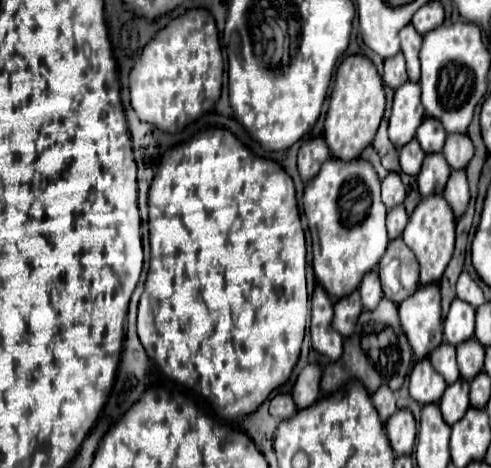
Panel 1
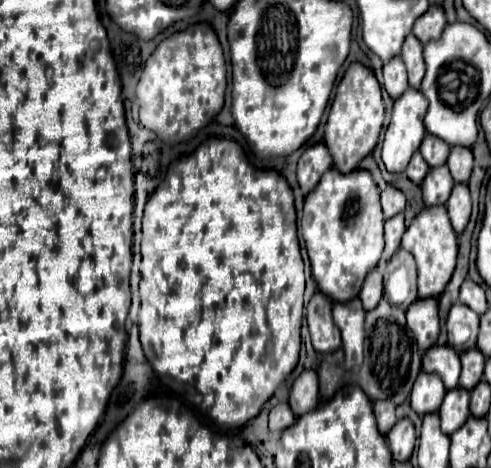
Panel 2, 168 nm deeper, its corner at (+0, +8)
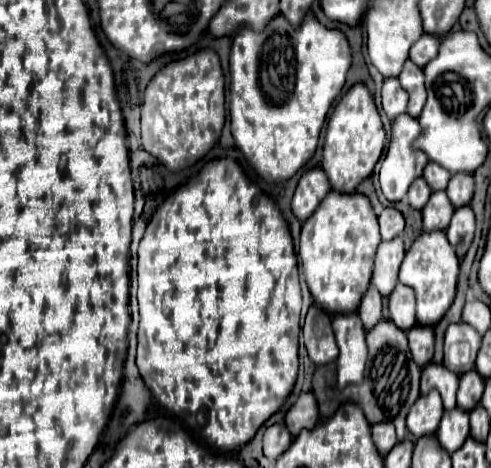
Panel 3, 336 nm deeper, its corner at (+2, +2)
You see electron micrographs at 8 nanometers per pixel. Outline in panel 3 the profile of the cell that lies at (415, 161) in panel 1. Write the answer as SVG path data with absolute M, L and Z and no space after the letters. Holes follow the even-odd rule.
M417 178L417 182L413 182L413 186L409 188L407 202L409 202L409 206L411 206L411 208L421 210L421 208L427 204L429 196L431 196L431 190L429 190L427 182L425 182L423 178Z

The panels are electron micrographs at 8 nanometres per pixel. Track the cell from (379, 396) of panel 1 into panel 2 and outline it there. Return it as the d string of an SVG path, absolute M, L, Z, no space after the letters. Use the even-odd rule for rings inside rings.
M375 400L373 402L373 410L375 410L375 416L377 416L377 424L379 424L379 430L383 434L387 434L391 430L391 426L397 422L397 416L395 416L395 404L391 400Z

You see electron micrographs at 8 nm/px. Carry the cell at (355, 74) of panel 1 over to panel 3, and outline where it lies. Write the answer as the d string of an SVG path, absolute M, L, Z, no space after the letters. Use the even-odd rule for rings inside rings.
M355 84L335 106L327 126L321 166L329 178L331 188L341 194L353 194L357 186L373 174L373 168L383 154L383 148L385 148L385 130L379 112L375 108L373 96L363 84Z

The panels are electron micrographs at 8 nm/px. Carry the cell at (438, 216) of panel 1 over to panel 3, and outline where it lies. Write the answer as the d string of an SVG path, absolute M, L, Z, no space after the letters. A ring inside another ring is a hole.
M435 230L433 234L423 232L409 252L405 254L405 260L399 270L399 282L413 288L417 298L417 324L421 326L435 326L441 322L445 312L451 308L457 288L457 276L459 276L459 258L455 250L449 246L449 240L445 232Z

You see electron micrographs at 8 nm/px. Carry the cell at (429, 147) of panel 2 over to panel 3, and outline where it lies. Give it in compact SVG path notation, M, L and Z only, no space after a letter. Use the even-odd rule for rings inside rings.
M429 162L429 164L425 166L423 178L425 178L425 182L429 184L429 188L431 188L433 192L437 192L437 190L445 190L445 188L447 188L451 174L449 174L447 170L441 170L441 166L437 166L435 162Z

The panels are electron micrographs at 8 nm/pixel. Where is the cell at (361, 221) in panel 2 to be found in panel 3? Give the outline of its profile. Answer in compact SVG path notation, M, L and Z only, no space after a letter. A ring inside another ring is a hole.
M331 190L325 202L313 212L313 218L303 222L299 242L299 262L305 272L305 282L317 306L327 314L357 312L363 294L369 288L375 250L381 244L377 234L377 216L371 202L363 194L337 194Z

